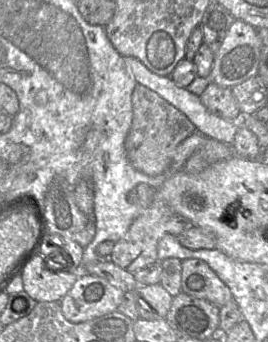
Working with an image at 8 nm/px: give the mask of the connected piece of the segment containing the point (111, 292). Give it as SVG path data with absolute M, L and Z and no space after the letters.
M79 275L73 287L60 300L64 317L72 323L82 323L118 311L124 292L108 280Z

